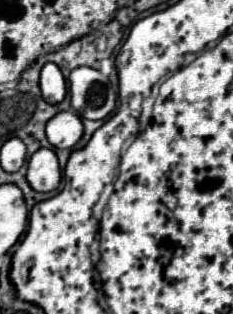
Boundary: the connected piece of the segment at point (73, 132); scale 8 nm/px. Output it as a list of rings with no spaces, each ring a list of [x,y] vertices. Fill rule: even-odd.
[[[60,111],[46,123],[46,137],[58,149],[74,147],[82,133],[82,119],[74,111]]]

